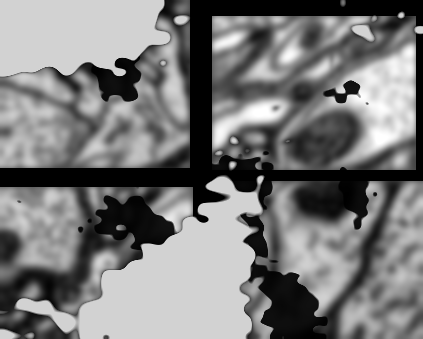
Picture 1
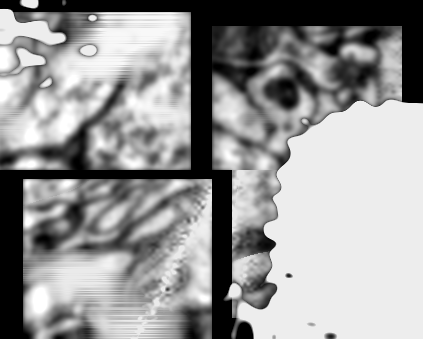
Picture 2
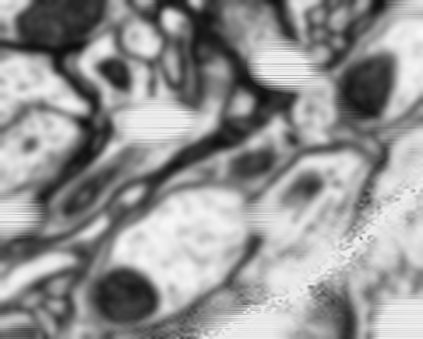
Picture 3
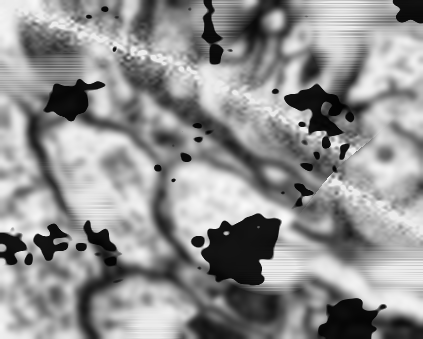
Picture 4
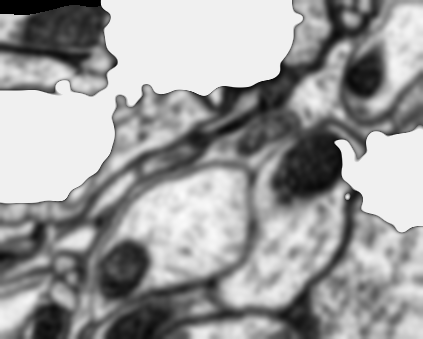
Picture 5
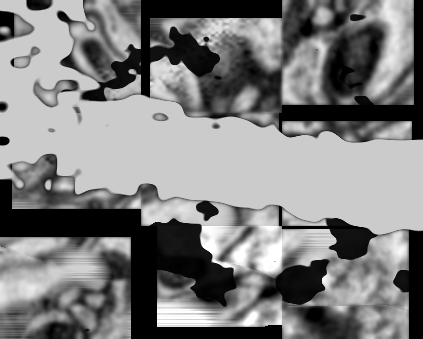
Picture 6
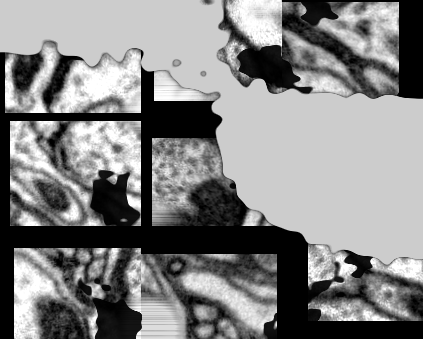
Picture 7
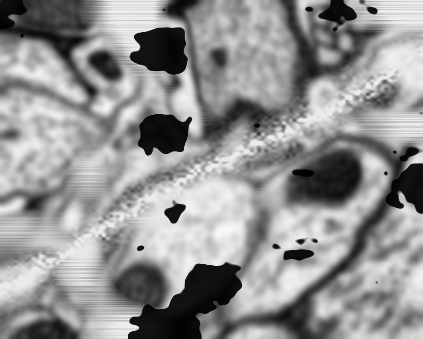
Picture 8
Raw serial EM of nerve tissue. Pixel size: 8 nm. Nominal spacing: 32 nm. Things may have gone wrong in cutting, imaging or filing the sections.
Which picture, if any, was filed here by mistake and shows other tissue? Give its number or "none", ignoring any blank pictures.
none

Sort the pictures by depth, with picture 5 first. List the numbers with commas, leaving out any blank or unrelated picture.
5, 2, 8, 1, 7, 6, 3, 4

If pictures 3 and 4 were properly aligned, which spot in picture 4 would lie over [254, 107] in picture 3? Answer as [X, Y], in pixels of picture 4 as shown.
[167, 90]

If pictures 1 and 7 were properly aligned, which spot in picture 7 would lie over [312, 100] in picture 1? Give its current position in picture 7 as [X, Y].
[163, 274]

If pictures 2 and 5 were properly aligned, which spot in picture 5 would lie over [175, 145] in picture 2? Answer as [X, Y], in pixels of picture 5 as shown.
[404, 298]

